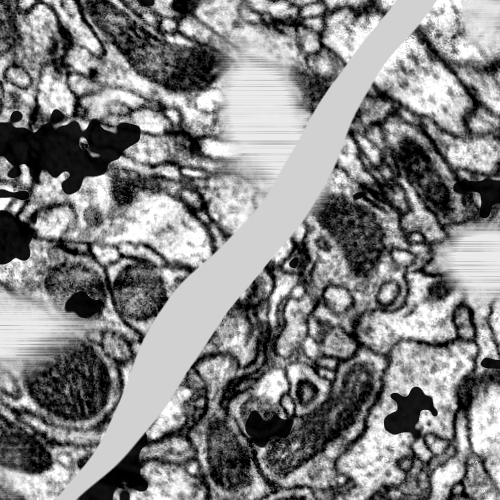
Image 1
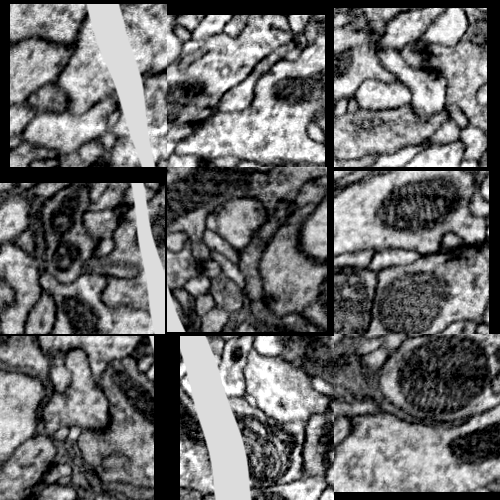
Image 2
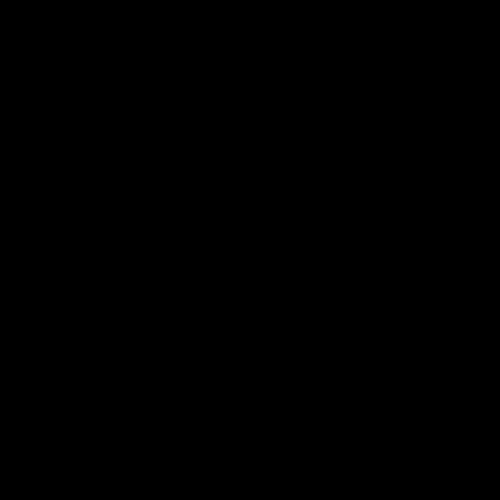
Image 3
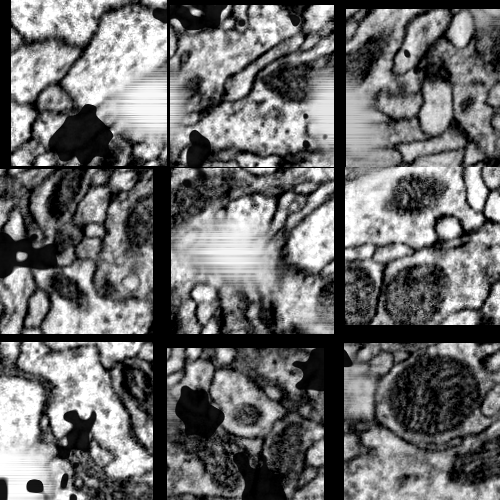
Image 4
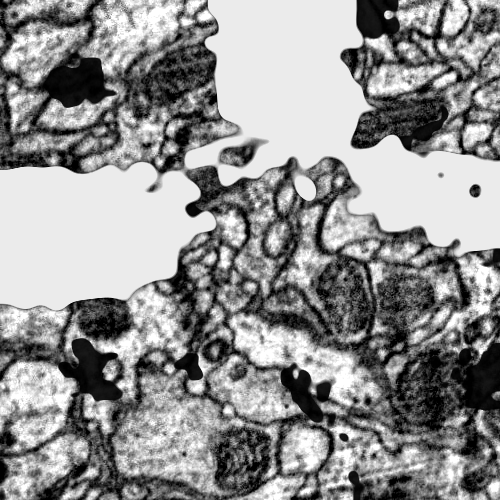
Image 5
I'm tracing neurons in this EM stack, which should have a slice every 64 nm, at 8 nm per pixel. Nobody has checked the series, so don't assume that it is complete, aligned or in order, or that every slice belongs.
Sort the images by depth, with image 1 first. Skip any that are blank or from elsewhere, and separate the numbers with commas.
1, 4, 2, 5

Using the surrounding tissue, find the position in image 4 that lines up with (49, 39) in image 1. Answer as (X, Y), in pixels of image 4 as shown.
(440, 62)

